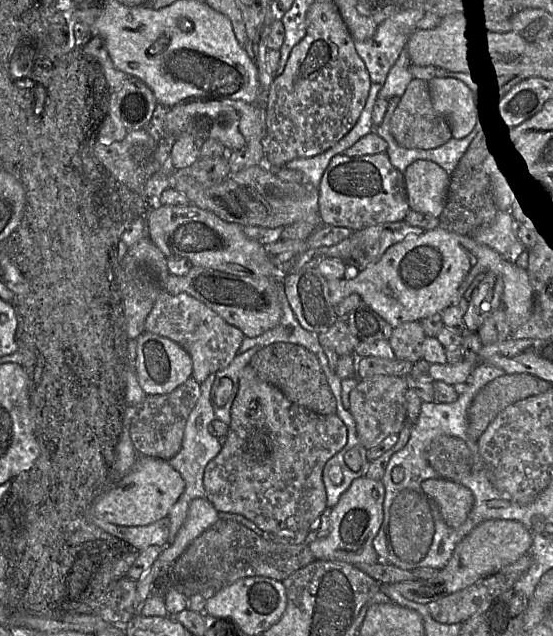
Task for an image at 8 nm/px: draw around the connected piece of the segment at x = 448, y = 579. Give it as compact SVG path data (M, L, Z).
M488 520L476 526L457 544L447 566L435 577L428 580L391 584L391 586L406 599L427 605L498 573L502 568L528 553L531 545L532 535L521 522Z

